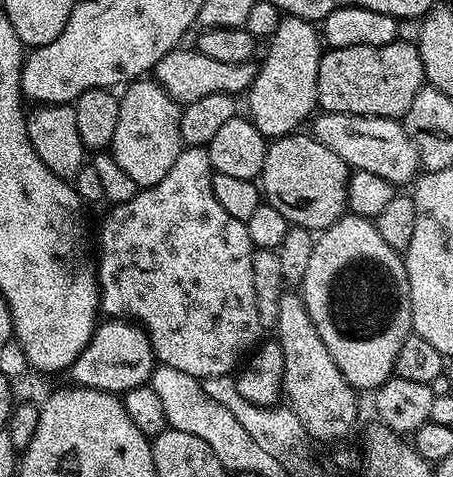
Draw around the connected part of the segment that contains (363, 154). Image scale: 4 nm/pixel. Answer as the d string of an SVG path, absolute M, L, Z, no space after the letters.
M323 111L310 120L309 134L311 138L317 140L321 145L325 145L325 149L333 149L333 153L337 153L337 157L341 157L341 161L345 161L348 168L364 171L365 173L377 173L377 177L385 177L385 181L396 185L407 182L407 184L410 184L420 174L419 154L409 137L409 133L403 128L399 119Z

